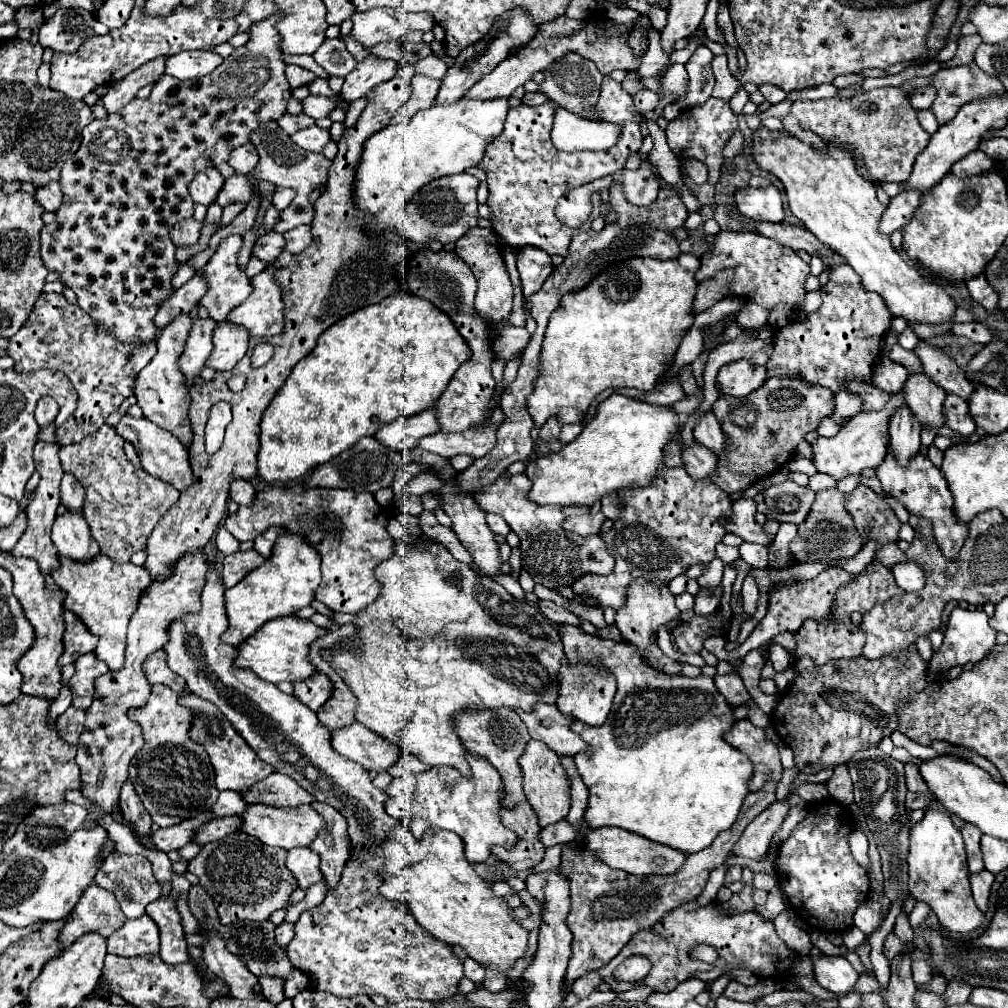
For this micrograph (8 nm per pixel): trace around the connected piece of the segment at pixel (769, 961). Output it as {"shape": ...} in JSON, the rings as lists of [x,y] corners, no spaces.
{"shape":[[[690,901],[690,903],[670,911],[654,927],[638,931],[638,935],[634,935],[634,939],[630,939],[630,943],[626,943],[626,947],[612,959],[612,967],[600,967],[598,973],[600,973],[600,979],[604,983],[608,983],[612,991],[626,991],[632,987],[632,983],[616,983],[616,979],[612,977],[612,971],[614,971],[614,967],[618,967],[622,963],[622,959],[640,953],[652,961],[652,971],[642,983],[652,987],[654,991],[668,993],[668,991],[676,989],[676,985],[691,978],[696,972],[712,968],[712,965],[690,958],[690,952],[698,943],[706,943],[706,945],[714,947],[718,953],[718,959],[724,963],[740,963],[740,961],[746,963],[746,967],[750,971],[754,971],[756,975],[760,975],[762,979],[776,977],[776,973],[778,973],[778,977],[782,977],[792,967],[794,957],[796,957],[796,953],[790,951],[782,939],[778,939],[778,935],[774,931],[774,923],[760,917],[756,911],[726,915],[714,903],[702,907],[696,901]]]}

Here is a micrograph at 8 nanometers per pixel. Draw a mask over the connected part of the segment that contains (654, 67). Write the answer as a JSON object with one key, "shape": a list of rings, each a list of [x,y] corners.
{"shape":[[[654,27],[648,29],[648,52],[642,57],[638,69],[639,75],[644,78],[657,76],[658,73],[669,65],[669,55],[664,52],[660,44],[660,34]]]}

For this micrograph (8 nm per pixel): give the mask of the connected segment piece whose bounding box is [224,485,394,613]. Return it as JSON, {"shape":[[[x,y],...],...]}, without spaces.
{"shape":[[[302,485],[266,487],[266,489],[256,493],[254,503],[240,507],[236,511],[236,515],[224,517],[224,527],[240,543],[256,539],[258,535],[262,535],[262,531],[266,531],[272,525],[280,525],[280,527],[286,527],[290,531],[300,531],[320,551],[320,555],[322,555],[322,581],[320,581],[318,589],[314,591],[314,599],[324,603],[328,609],[342,611],[342,613],[356,613],[356,611],[364,609],[366,605],[370,605],[380,595],[380,585],[374,579],[374,569],[378,563],[392,557],[394,539],[386,531],[384,511],[380,509],[380,505],[374,501],[374,497],[370,493],[354,493],[350,489],[322,489],[322,487],[304,489]]]}

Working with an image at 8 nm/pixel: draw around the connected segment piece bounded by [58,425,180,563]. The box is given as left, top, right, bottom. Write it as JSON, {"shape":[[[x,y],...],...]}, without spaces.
{"shape":[[[102,425],[100,431],[94,431],[94,435],[86,435],[86,439],[78,443],[64,445],[58,453],[64,471],[72,473],[86,491],[84,517],[90,525],[92,537],[98,541],[100,551],[118,563],[130,561],[136,551],[146,547],[152,529],[180,495],[180,491],[170,487],[170,483],[162,483],[162,479],[154,479],[144,469],[134,467],[122,445],[124,441],[116,435],[114,427]]]}

